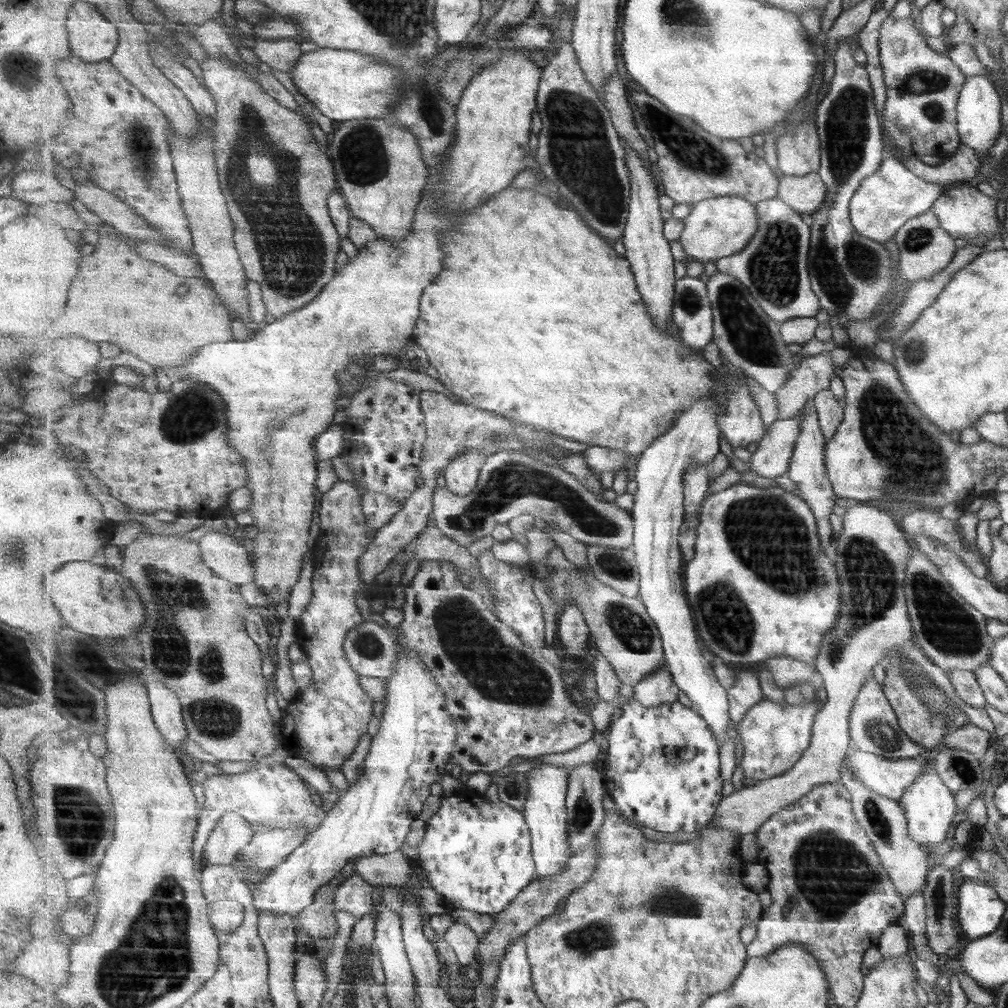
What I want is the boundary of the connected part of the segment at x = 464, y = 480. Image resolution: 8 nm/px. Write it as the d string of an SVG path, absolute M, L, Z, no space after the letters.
M469 452L455 456L453 462L444 471L446 488L457 496L469 496L480 483L481 468L485 466L481 452Z

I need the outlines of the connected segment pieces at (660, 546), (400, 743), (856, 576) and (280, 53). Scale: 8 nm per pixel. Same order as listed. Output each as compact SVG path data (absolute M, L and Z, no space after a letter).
M702 398L692 404L687 409L676 424L663 437L653 441L651 447L647 448L641 459L638 460L634 477L636 478L638 491L634 494L634 507L630 511L635 524L635 535L632 549L636 552L636 560L640 573L640 597L648 608L648 613L656 622L660 629L662 643L665 651L665 664L669 672L673 675L675 684L691 700L695 710L709 723L719 744L727 743L731 727L730 703L728 689L720 683L716 672L709 664L709 660L703 656L701 646L699 646L699 632L695 630L695 619L691 616L691 605L688 601L686 582L683 580L683 556L685 555L679 548L679 532L686 519L686 512L683 510L684 478L689 469L697 465L707 465L713 462L713 458L719 454L719 438L721 438L721 428L714 400Z
M394 630L398 640L398 661L393 676L388 680L387 700L383 708L379 731L367 755L364 771L359 780L349 785L337 803L328 811L324 823L308 835L308 839L295 852L285 859L278 867L270 872L256 885L254 904L257 911L265 911L271 915L289 915L297 922L297 917L313 904L313 899L320 888L335 882L339 870L347 866L349 860L359 857L372 856L373 854L391 854L404 846L407 834L411 832L411 824L421 818L423 802L431 796L431 784L441 782L447 764L452 758L458 739L457 727L448 710L447 696L444 688L437 684L432 672L424 665L420 654L402 641L402 631Z
M859 502L844 508L842 530L835 540L838 560L837 577L841 576L839 619L824 636L815 667L824 680L827 702L820 703L811 744L801 760L781 776L758 781L724 797L714 822L740 834L755 834L773 815L808 795L816 786L841 782L841 762L852 747L848 735L848 718L864 680L872 676L873 666L890 650L909 644L912 636L903 594L903 571L910 548L902 530L889 514Z
M291 38L259 39L256 40L253 51L263 63L290 76L291 71L297 66L301 55L303 55L300 43L300 40Z

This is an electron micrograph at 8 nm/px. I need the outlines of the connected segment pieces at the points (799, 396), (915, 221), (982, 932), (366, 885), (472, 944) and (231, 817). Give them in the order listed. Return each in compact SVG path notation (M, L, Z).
M827 351L802 357L786 386L775 393L779 410L777 420L789 420L799 415L822 390L829 390L833 369L833 357Z
M929 209L909 218L892 236L898 247L898 271L904 280L916 281L936 275L953 258L956 251L953 239L937 224L934 212Z
M957 880L957 926L963 940L989 935L1005 911L1005 904L993 887L971 880Z
M354 872L337 887L334 908L350 913L359 922L377 909L373 905L373 885Z
M456 922L446 933L446 940L458 956L461 969L477 965L481 940L469 926Z
M237 812L223 815L205 845L203 861L209 865L234 865L258 828Z

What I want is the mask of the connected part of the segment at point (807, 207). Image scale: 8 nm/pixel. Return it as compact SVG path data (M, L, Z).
M778 172L780 191L778 197L801 214L812 215L826 201L827 187L821 173L789 176Z

